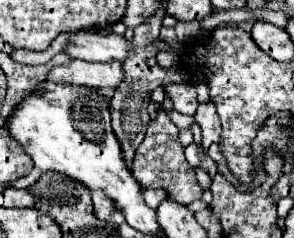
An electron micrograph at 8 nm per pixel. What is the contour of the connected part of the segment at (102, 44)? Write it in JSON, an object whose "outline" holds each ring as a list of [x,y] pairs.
{"outline":[[[81,29],[69,35],[67,53],[83,61],[123,63],[129,57],[129,41],[125,39],[125,35],[115,35],[115,33],[99,35],[99,33],[91,33],[89,29]]]}

